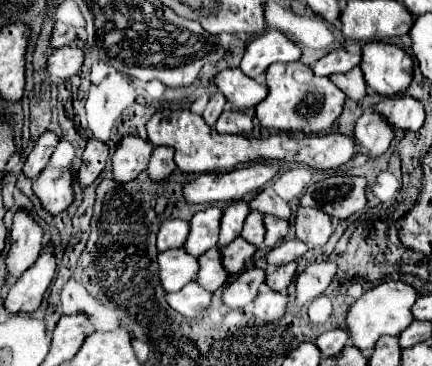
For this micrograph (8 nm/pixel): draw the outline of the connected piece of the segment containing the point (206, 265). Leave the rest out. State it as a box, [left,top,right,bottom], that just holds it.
[197,248,229,292]

